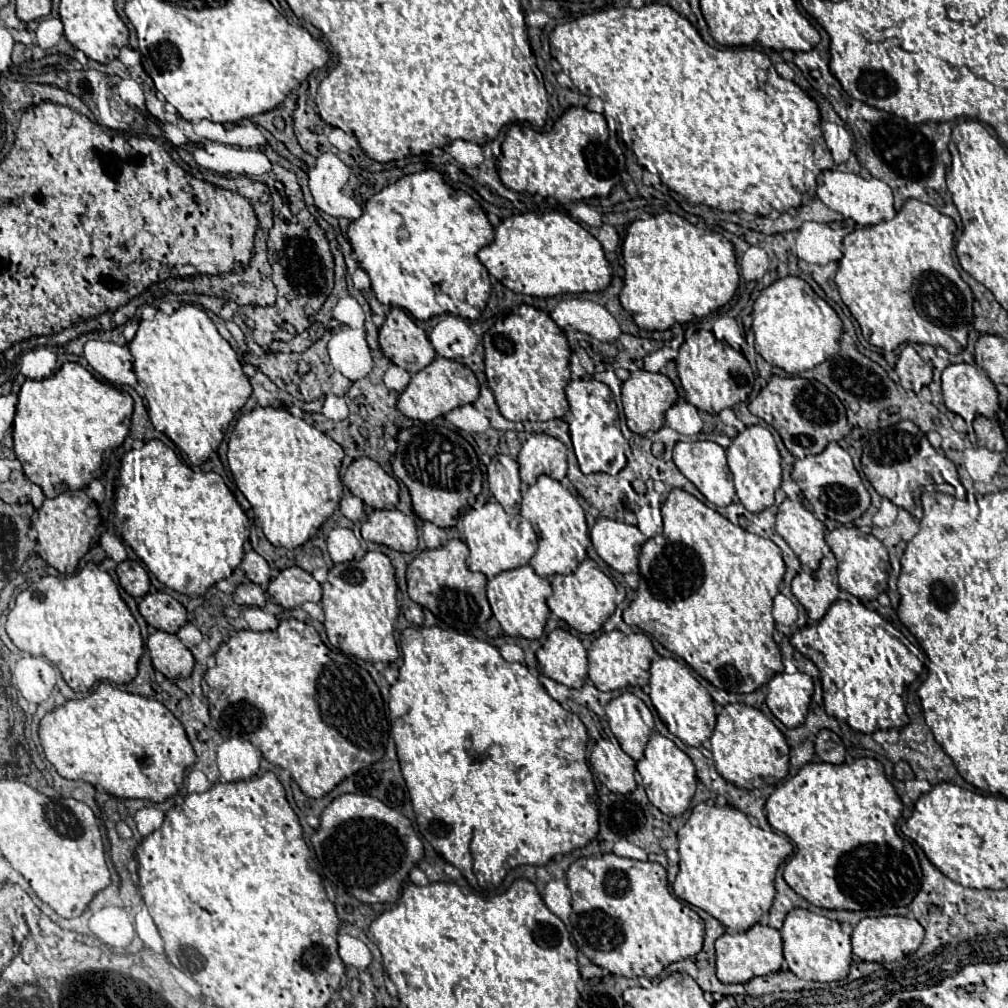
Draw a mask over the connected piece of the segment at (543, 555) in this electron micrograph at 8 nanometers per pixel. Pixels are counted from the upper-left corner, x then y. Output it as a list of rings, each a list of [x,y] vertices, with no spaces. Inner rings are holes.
[[[543,475],[523,493],[521,515],[529,519],[539,537],[539,549],[531,559],[531,567],[541,577],[569,575],[577,569],[579,561],[585,557],[585,547],[589,543],[589,529],[585,523],[585,511],[579,501],[555,479]]]

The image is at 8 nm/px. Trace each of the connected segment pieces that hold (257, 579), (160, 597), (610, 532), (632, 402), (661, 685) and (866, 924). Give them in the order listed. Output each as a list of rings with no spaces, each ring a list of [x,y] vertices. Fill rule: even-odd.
[[[249,551],[243,557],[241,569],[245,571],[247,579],[253,581],[253,583],[257,583],[257,585],[267,585],[269,579],[271,579],[271,569],[269,569],[267,561],[261,555],[257,555],[255,551]]]
[[[161,591],[147,593],[139,601],[139,613],[151,627],[167,633],[177,633],[187,623],[185,607],[177,599]]]
[[[597,519],[591,529],[597,555],[619,573],[637,573],[637,561],[647,537],[635,527],[613,519]]]
[[[637,369],[635,373],[631,373],[631,377],[623,383],[623,389],[621,389],[627,427],[639,435],[665,427],[665,411],[675,403],[675,399],[677,399],[677,389],[667,375]]]
[[[661,657],[653,661],[649,687],[651,687],[649,693],[651,703],[671,735],[675,735],[677,739],[681,739],[685,745],[691,747],[701,747],[701,743],[711,737],[715,729],[715,703],[707,693],[707,689],[693,677],[687,665],[683,665],[673,657],[669,659]]]
[[[865,917],[853,929],[853,953],[863,961],[877,961],[877,963],[893,963],[911,953],[915,953],[923,943],[925,929],[909,917]]]

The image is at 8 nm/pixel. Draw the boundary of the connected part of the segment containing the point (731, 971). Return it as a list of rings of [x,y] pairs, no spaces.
[[[755,923],[745,933],[725,933],[715,943],[717,949],[717,979],[721,983],[745,983],[753,977],[779,971],[783,965],[783,943],[777,929]]]

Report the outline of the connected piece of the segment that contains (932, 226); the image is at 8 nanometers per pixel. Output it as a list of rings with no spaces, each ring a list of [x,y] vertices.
[[[907,199],[905,205],[901,207],[901,211],[891,221],[883,221],[883,223],[877,223],[877,225],[871,225],[871,227],[859,227],[859,229],[855,229],[855,231],[851,231],[843,237],[843,259],[839,261],[835,283],[839,287],[843,303],[849,307],[851,315],[859,321],[863,337],[871,345],[893,351],[901,343],[927,343],[927,345],[933,345],[933,347],[943,347],[949,353],[959,353],[967,347],[967,333],[973,325],[973,293],[971,293],[969,285],[961,279],[959,271],[953,265],[954,231],[955,223],[953,223],[951,217],[941,215],[937,209],[933,209],[927,203],[921,203],[917,199]]]

